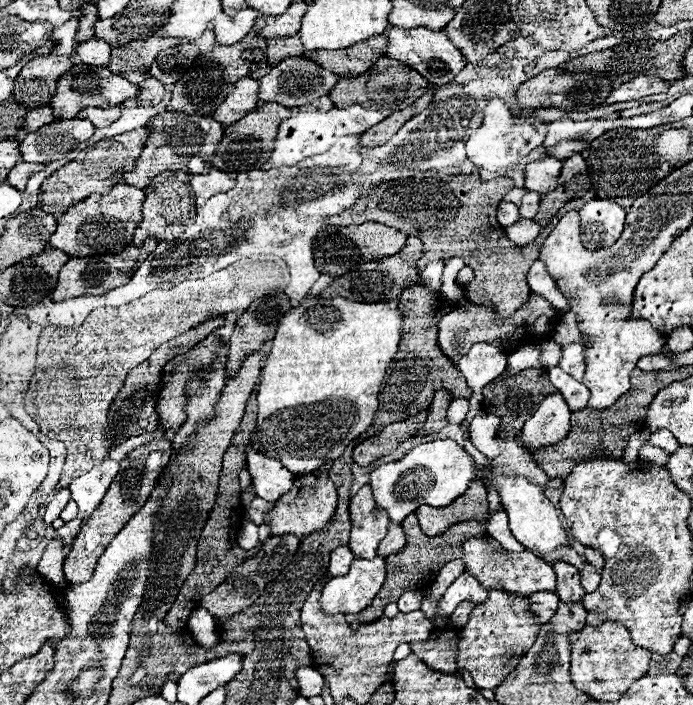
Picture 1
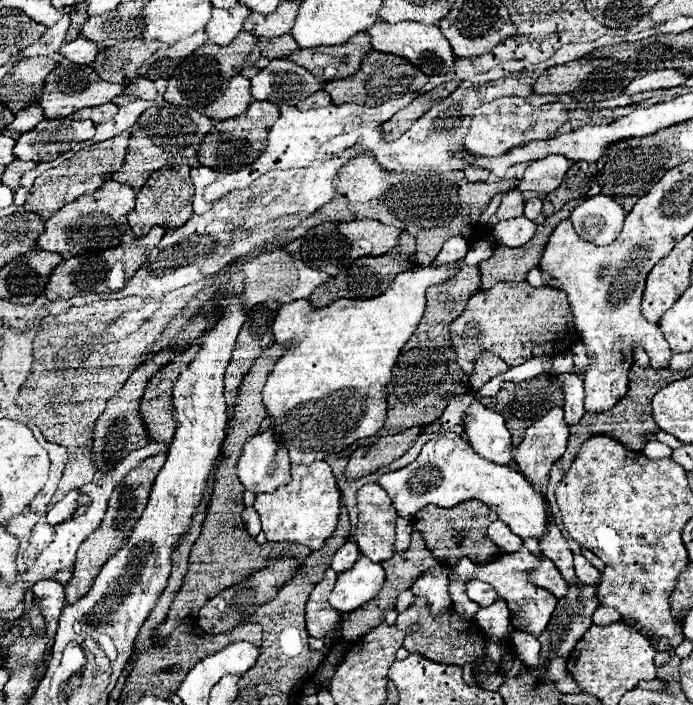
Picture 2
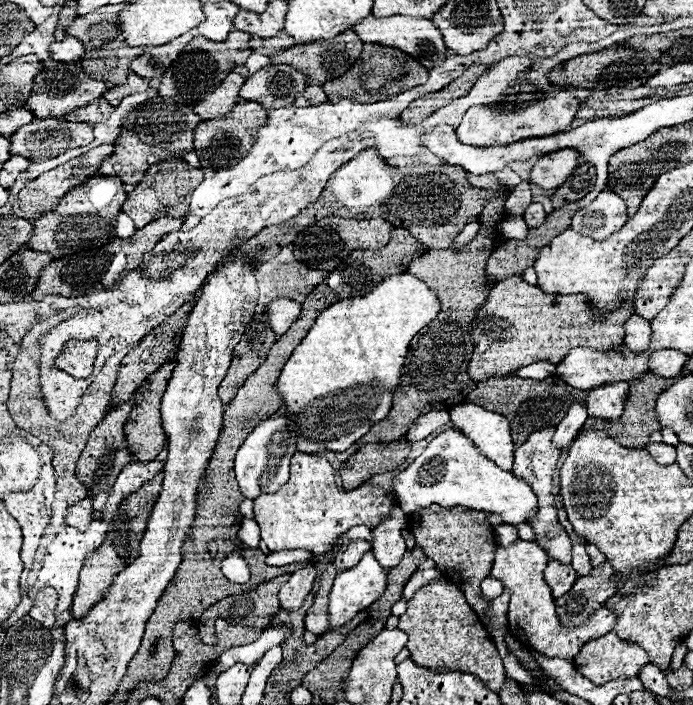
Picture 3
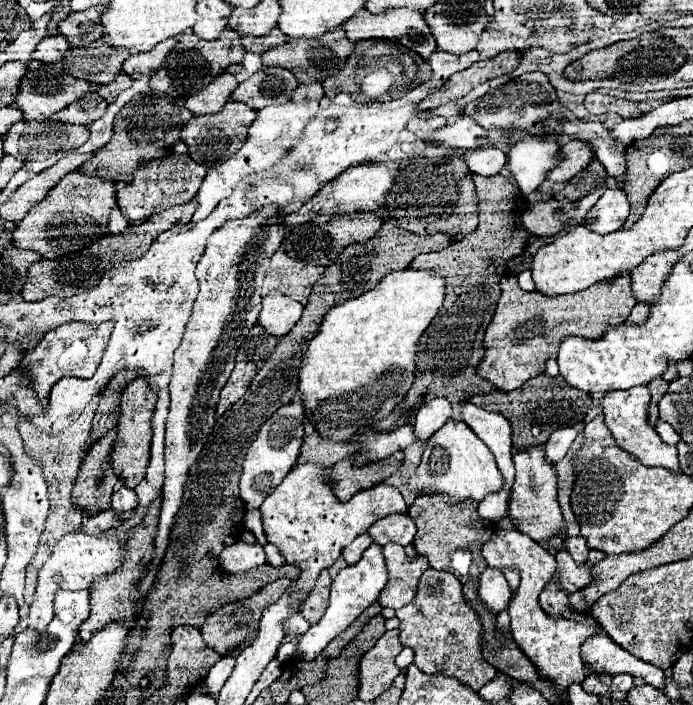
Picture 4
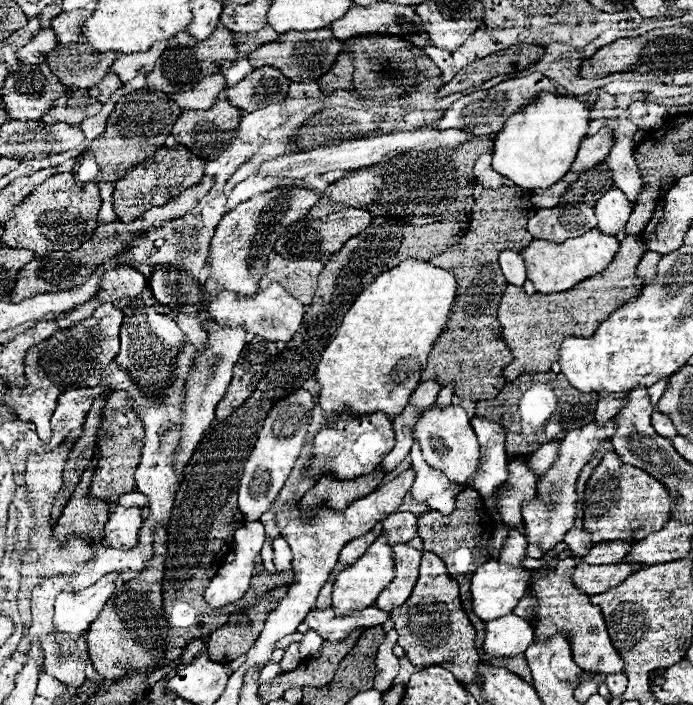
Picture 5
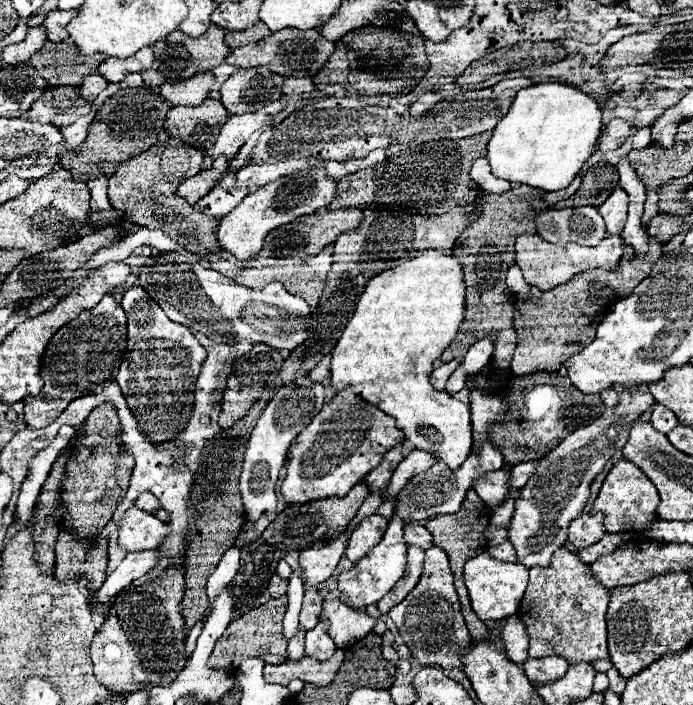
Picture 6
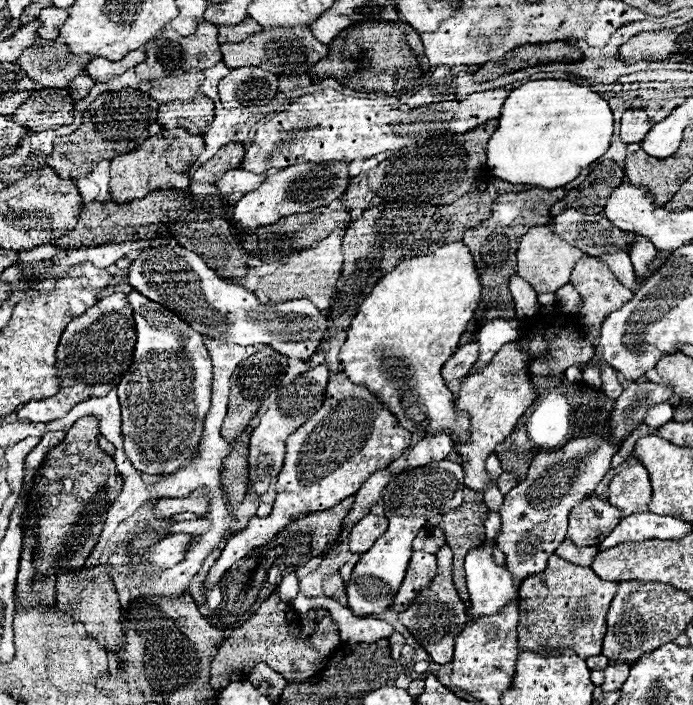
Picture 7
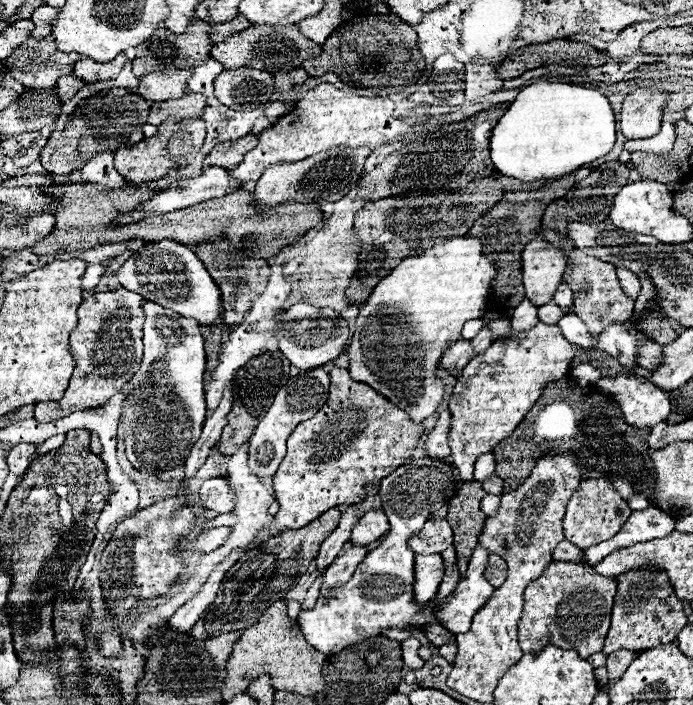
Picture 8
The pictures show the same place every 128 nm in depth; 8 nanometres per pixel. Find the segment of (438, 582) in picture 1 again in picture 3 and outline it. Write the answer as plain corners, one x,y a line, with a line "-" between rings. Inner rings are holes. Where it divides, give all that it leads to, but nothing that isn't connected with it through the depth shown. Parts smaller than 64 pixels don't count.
518,538
510,546
496,548
496,558
490,574
502,580
502,584
512,592
510,608
508,608
508,628
516,636
516,640
548,658
562,658
572,662
574,656
584,646
584,642
600,638
612,630
614,614
608,612
606,608
598,608
582,626
569,628
562,626
556,614
554,596
544,580
546,566
548,566
548,554
536,542

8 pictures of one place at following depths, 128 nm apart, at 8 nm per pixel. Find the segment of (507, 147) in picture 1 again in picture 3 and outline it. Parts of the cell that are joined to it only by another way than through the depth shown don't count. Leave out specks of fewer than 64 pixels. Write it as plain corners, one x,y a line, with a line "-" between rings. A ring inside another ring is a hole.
560,90
554,98
546,98
518,112
506,112
500,116
494,116
492,108
486,104
472,106
464,114
460,126
456,128
456,138
462,144
480,148
480,146
492,146
492,144
512,144
516,140
526,140
528,136
554,136
556,132
564,132
572,124
580,104
582,104
580,98
574,98
568,90

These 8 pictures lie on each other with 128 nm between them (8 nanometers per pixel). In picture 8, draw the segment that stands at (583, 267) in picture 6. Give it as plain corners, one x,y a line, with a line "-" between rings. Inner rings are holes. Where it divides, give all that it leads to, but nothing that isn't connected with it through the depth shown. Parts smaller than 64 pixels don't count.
538,230
536,238
524,248
522,252
524,288
526,288
526,298
534,306
544,306
554,298
556,288
562,284
562,276
564,276
564,268
570,252
572,252
572,242
568,238
560,238
552,230
-
618,268
616,270
618,272
618,280
620,282
620,286
624,288
624,294
628,296
628,298
638,298
640,296
640,280
638,280
637,276
634,276
630,270
626,270
626,268

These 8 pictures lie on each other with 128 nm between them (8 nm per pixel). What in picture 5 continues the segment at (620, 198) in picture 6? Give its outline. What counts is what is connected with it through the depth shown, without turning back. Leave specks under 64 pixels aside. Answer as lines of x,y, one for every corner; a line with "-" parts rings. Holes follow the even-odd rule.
618,188
608,190
594,206
596,218
598,218
598,230
604,234
618,234
624,230
628,216
632,212
632,206
624,192

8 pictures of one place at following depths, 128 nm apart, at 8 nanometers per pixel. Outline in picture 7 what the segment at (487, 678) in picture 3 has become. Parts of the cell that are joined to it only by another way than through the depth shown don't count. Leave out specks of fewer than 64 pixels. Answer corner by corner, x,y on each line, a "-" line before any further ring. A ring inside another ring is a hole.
442,546
436,552
436,558
438,558
438,574
432,580
430,588
424,588
418,594
416,602
406,612
398,614
398,620
412,632
412,636
432,656
434,662
448,664
452,662
454,656
454,640
466,628
466,614
464,614
466,608
452,582
452,550
448,546

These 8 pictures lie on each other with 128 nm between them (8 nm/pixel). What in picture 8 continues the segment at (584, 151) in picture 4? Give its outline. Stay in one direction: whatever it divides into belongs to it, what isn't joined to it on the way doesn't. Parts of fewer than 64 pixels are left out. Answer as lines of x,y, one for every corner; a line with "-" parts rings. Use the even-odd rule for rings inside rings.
660,86
638,88
630,92
622,102
620,128
628,140
652,138
660,132
668,92

